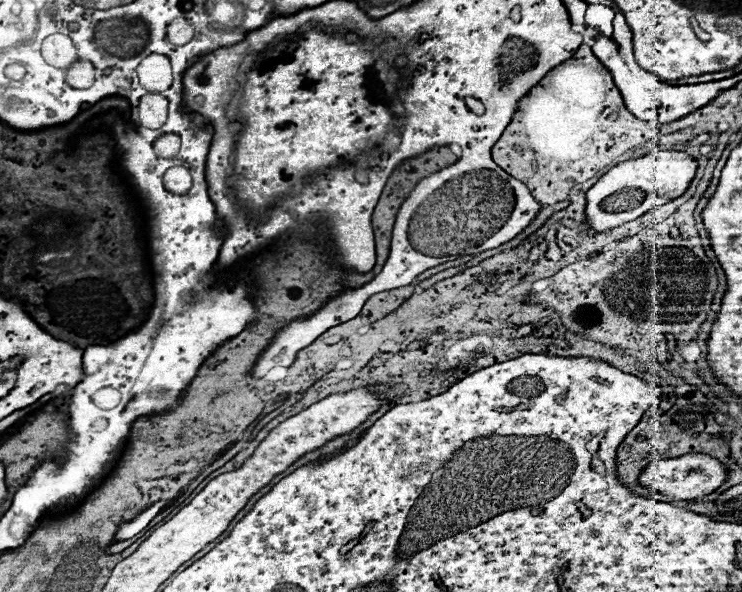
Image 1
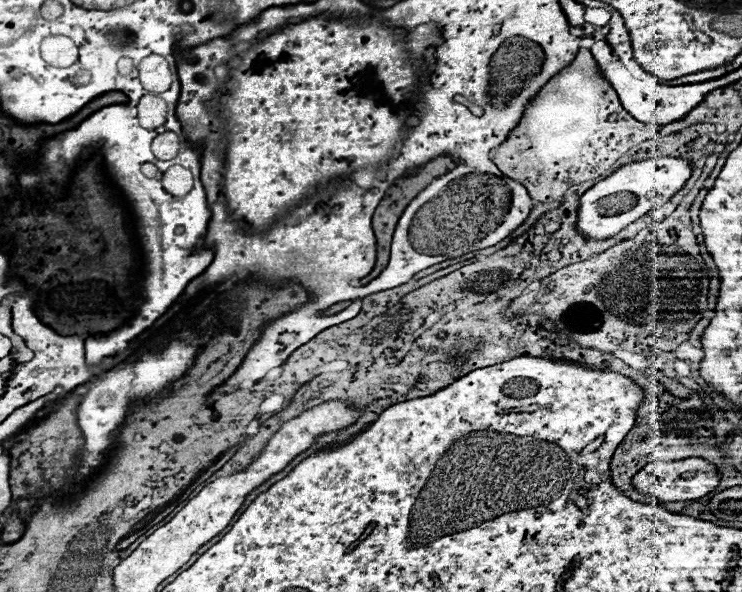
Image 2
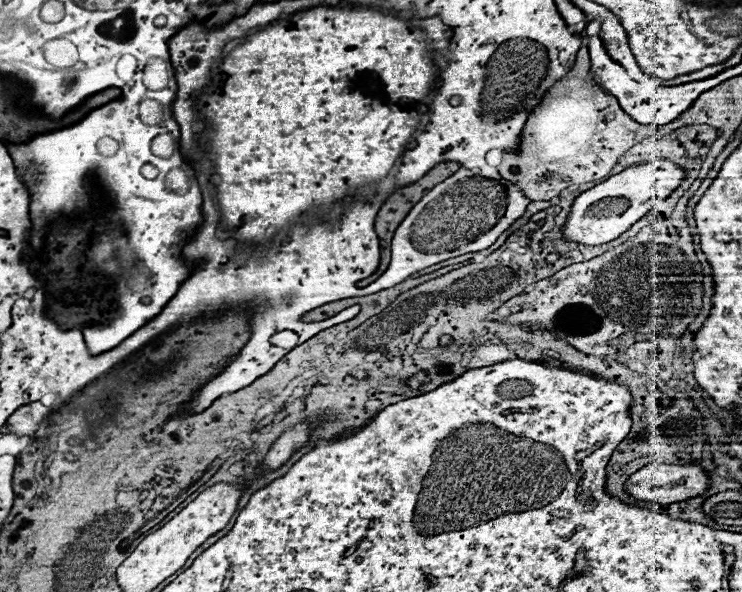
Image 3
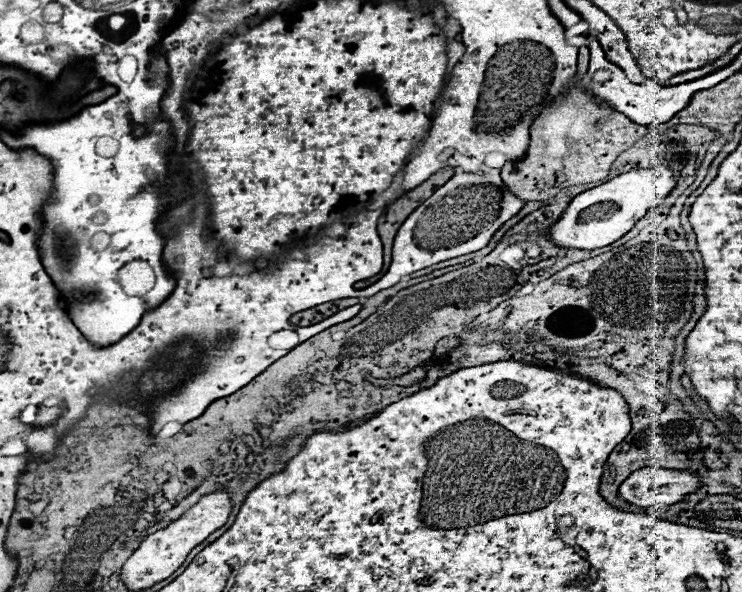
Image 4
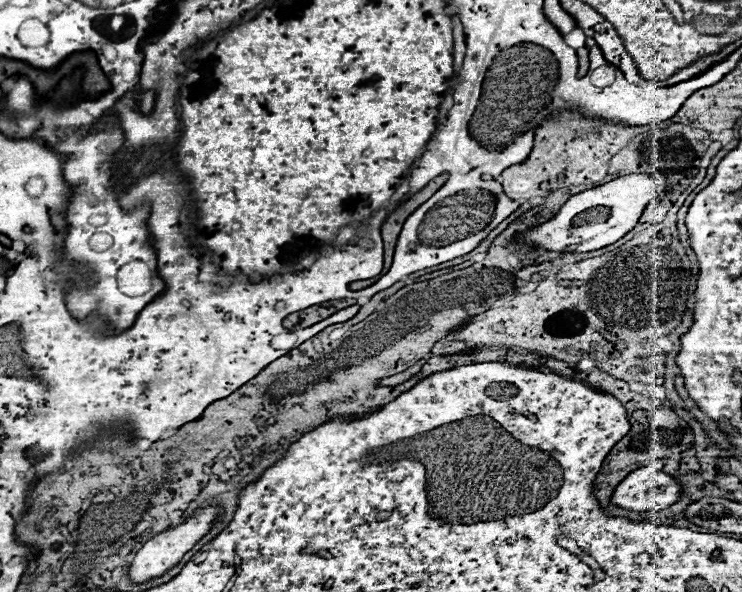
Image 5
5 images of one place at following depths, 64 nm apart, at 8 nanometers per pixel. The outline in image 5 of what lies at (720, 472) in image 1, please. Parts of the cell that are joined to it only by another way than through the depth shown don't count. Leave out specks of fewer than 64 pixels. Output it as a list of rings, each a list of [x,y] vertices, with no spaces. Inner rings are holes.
[[[652,466],[638,468],[618,484],[612,502],[626,510],[648,512],[664,510],[678,502],[682,494],[682,482],[666,472],[654,470]]]

